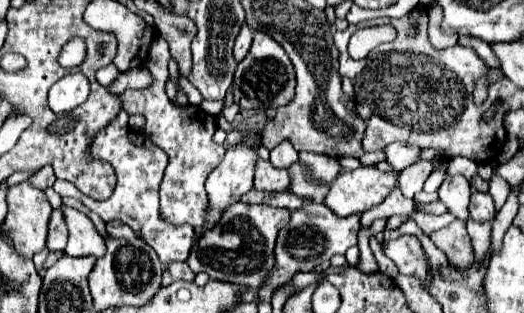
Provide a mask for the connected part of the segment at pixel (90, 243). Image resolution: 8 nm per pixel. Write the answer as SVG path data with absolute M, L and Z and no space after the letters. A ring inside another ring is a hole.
M63 206L65 222L69 226L69 242L65 252L69 256L103 256L105 252L105 238L95 230L93 222L79 210Z

